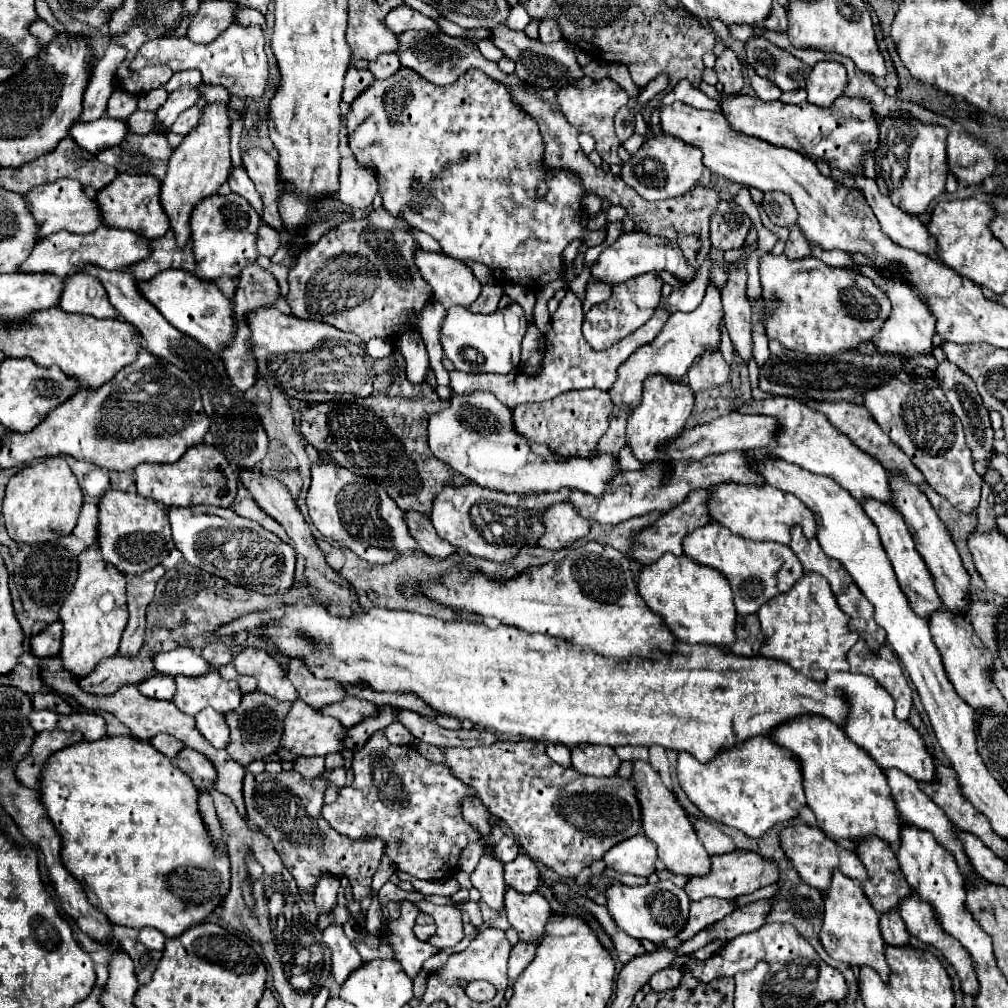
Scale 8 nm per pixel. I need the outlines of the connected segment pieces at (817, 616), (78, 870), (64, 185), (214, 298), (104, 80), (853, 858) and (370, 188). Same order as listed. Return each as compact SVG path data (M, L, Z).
M805 572L789 592L765 602L757 616L761 620L761 632L765 634L763 656L785 660L793 670L817 682L823 682L827 672L849 670L845 656L859 640L859 634L847 628L849 616L839 610L829 582L821 574Z
M105 736L95 742L79 742L77 746L67 746L65 750L57 750L49 762L45 762L45 774L41 774L41 804L47 810L49 820L53 822L55 830L61 836L61 860L67 866L67 872L75 876L83 890L87 892L87 900L91 906L101 910L111 924L127 926L141 930L145 926L161 930L167 938L175 938L183 934L187 928L203 922L213 910L215 900L221 902L223 896L229 892L229 858L225 852L213 850L211 838L205 832L205 824L197 810L197 788L187 774L183 774L169 758L157 752L149 742L129 738L129 736Z
M61 178L61 180L51 182L51 184L37 186L25 198L27 198L31 214L35 216L37 224L39 224L39 236L41 238L55 234L55 232L61 232L61 230L67 230L73 234L91 234L99 226L105 226L105 220L103 220L103 214L97 206L97 200L85 196L83 186L77 180Z
M165 270L165 274L157 274L153 282L137 282L137 288L167 318L167 322L209 350L219 352L219 346L233 336L231 300L213 282L201 280L185 270Z
M109 44L105 56L95 64L93 78L87 86L83 100L83 114L79 120L97 120L107 110L107 100L113 92L113 80L117 66L125 60L127 50L119 44Z
M793 824L789 828L783 828L779 832L781 838L781 848L785 852L785 856L791 860L793 868L797 870L797 874L813 888L827 892L831 886L831 874L835 868L839 868L845 876L857 880L857 882L865 882L867 880L867 872L861 864L861 860L857 858L857 854L853 854L851 850L839 846L837 842L833 842L831 838L825 836L823 830L819 828L811 828L807 824Z
M353 156L341 160L341 188L339 188L339 200L349 206L351 210L367 208L373 198L377 196L377 180L375 172L359 166Z

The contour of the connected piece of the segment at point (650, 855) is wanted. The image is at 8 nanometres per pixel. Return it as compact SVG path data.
M637 834L625 842L619 842L603 856L607 868L613 868L617 872L635 874L635 876L649 876L655 872L655 860L657 850L645 834Z

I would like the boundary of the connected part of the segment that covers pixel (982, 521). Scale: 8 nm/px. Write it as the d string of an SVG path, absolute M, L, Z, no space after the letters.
M983 482L983 488L981 488L981 502L979 502L979 508L977 508L977 518L979 518L979 526L977 530L985 532L985 530L991 530L995 528L995 512L993 508L989 506L989 494L991 494L991 486L987 482Z

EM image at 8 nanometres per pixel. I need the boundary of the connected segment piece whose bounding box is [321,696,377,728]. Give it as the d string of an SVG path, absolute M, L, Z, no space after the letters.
M345 696L341 702L323 706L321 708L321 714L333 716L345 728L351 728L351 726L359 724L363 718L375 716L377 714L377 708L375 708L375 704L371 704L367 700L361 700L361 698L355 698L355 696Z

